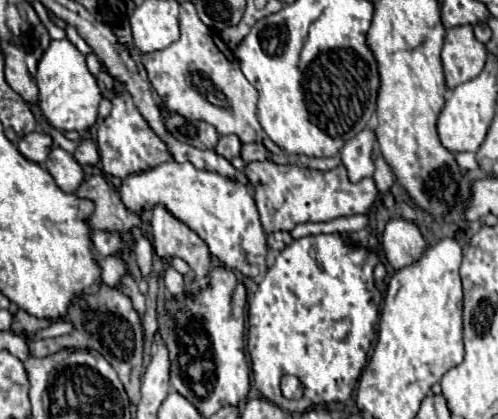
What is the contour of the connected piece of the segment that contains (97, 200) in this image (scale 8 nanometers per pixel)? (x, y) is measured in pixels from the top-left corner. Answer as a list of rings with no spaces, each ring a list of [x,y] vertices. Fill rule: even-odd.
[[[92,176],[90,180],[84,180],[74,194],[78,198],[86,198],[94,202],[96,208],[88,218],[88,226],[92,230],[130,232],[134,227],[147,229],[150,224],[147,218],[130,213],[120,202],[117,192],[108,186],[108,182],[102,176]]]

